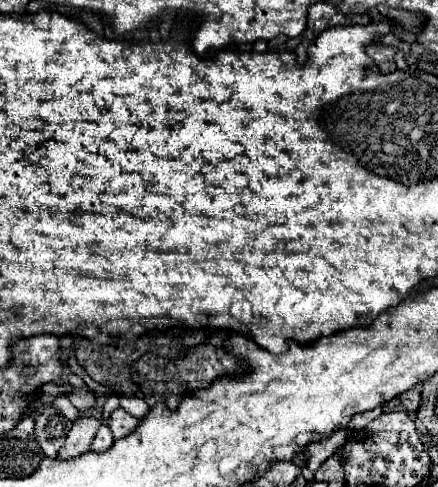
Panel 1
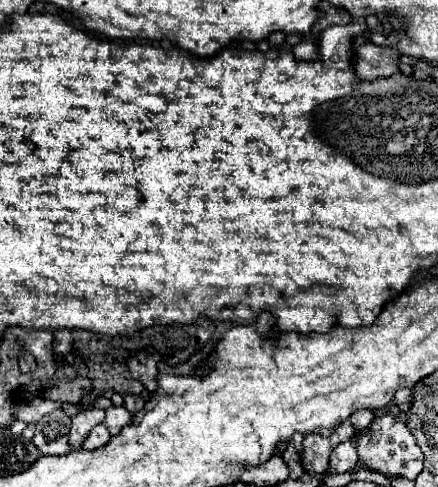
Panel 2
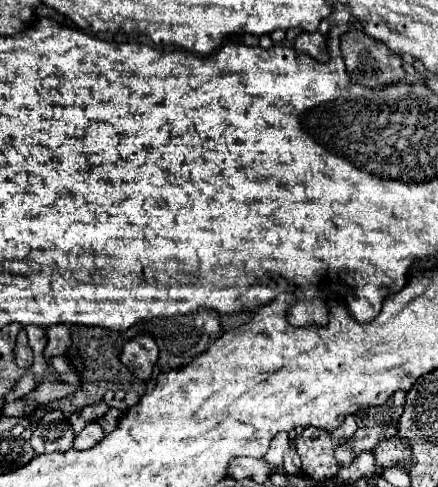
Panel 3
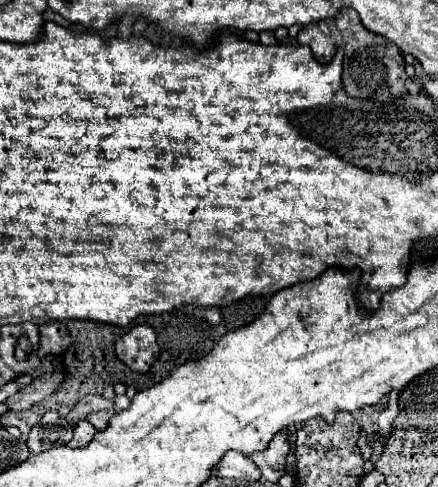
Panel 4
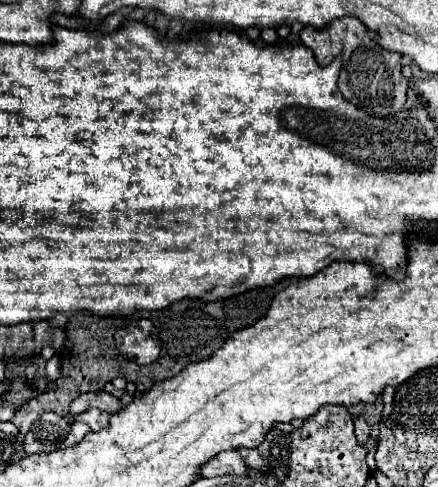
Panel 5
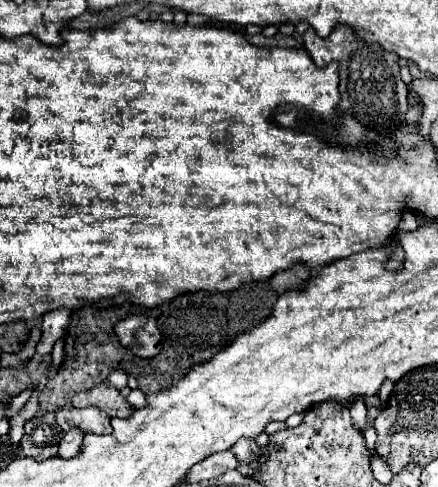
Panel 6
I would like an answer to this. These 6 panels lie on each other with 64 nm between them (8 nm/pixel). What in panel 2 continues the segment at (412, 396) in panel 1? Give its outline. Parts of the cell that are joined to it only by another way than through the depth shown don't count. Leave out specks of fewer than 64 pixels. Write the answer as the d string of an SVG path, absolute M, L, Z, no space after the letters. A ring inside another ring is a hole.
M398 390L398 392L394 394L394 402L396 402L396 406L398 406L400 412L406 412L406 410L408 410L410 398L412 398L412 390Z

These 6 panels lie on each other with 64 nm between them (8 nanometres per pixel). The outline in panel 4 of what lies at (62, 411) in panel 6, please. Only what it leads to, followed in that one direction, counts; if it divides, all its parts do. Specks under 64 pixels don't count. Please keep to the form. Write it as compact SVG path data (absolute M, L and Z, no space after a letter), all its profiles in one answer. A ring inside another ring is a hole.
M104 410L104 412L92 412L88 416L88 422L96 428L96 430L104 430L108 426L108 420L116 414L116 410Z

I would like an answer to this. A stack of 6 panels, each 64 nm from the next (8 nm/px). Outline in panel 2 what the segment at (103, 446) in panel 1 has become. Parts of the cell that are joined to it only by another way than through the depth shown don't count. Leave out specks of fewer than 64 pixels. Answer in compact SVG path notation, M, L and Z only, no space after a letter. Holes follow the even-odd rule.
M98 424L90 430L90 434L86 436L88 440L82 442L82 450L96 450L100 446L104 446L108 440L110 440L110 432L106 430L104 424Z

